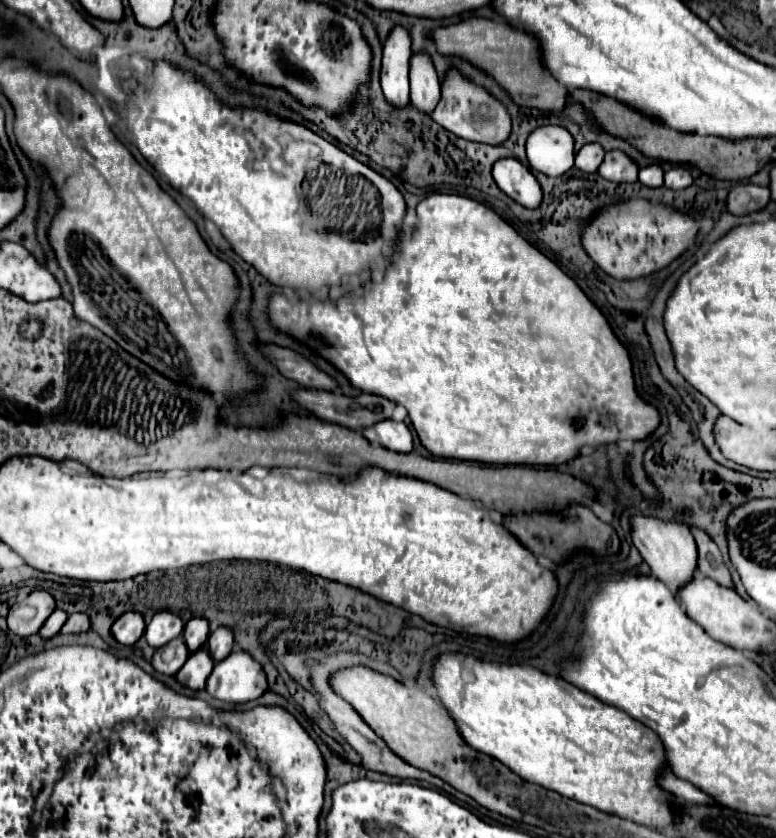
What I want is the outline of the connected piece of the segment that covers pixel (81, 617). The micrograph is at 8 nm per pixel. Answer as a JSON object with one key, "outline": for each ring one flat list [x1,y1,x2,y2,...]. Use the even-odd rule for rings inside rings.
{"outline":[[71,614,61,628,61,634,79,634,89,630,89,618,85,614]]}

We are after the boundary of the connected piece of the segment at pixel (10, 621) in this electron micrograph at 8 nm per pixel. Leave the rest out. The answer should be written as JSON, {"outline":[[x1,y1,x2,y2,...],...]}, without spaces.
{"outline":[[45,590,31,592,19,607,9,611,6,618,7,626,17,636,37,634,53,610,55,610,55,600,49,592]]}

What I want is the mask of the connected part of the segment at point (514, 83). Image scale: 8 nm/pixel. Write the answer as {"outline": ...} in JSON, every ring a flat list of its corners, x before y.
{"outline":[[467,18,457,24,439,26,431,30,431,40,441,56,457,56,487,72,517,106,531,106,541,110,559,110,567,102,567,88,559,86,543,68,537,42,523,30,487,18]]}

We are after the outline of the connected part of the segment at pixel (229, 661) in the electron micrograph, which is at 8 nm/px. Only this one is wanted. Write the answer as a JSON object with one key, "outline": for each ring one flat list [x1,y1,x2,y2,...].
{"outline":[[239,650,215,664,205,690,227,704,247,704,263,696,267,678,263,668,247,652]]}

